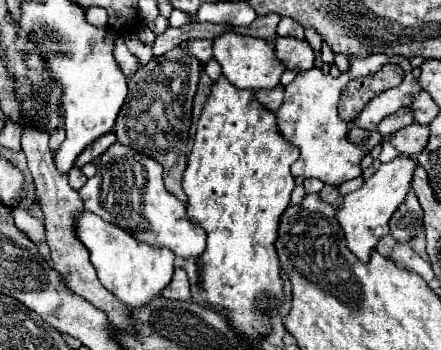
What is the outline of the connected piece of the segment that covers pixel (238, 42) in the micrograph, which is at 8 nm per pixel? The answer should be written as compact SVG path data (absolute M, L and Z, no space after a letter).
M223 31L219 37L213 39L213 57L221 65L223 75L239 89L263 89L279 85L279 77L285 71L285 65L275 55L275 45L267 43L265 39L241 35L237 31Z

